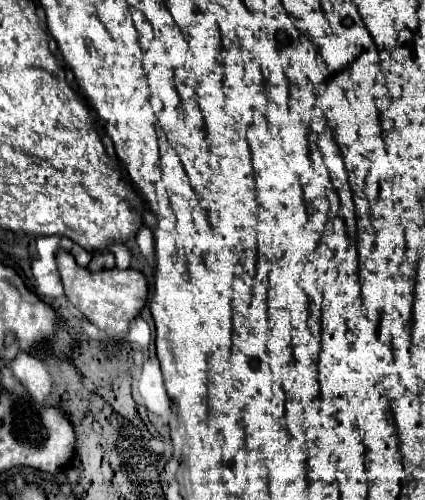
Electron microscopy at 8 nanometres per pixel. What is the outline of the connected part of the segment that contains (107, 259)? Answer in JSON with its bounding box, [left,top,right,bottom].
[88,252,116,270]

